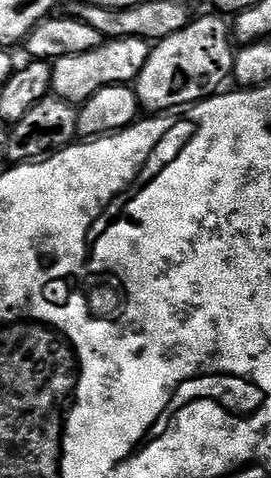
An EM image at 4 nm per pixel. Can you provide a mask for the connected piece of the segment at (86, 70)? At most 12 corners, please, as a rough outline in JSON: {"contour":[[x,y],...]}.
{"contour":[[106,39],[52,61],[52,95],[71,105],[112,84],[132,85],[148,40]]}

